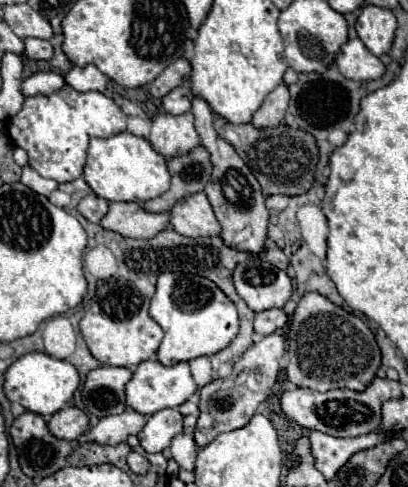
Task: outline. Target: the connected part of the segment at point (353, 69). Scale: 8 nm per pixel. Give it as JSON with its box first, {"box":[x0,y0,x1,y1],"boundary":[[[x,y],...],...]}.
{"box":[336,38,386,80],"boundary":[[[358,38],[348,40],[340,48],[340,52],[336,56],[336,64],[338,64],[342,76],[346,76],[350,80],[376,80],[386,70],[384,64],[380,62],[380,58],[370,54]]]}

